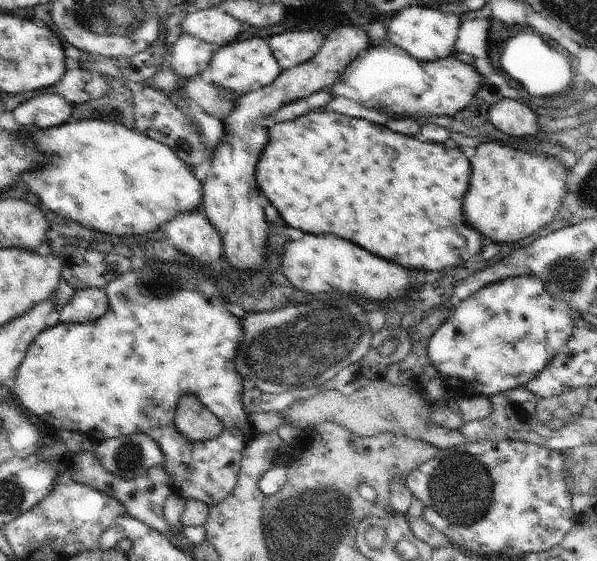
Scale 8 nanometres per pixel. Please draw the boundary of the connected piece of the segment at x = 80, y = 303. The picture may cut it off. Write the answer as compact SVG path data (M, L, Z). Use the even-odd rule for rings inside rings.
M85 288L77 290L73 297L61 308L59 321L83 323L99 319L109 309L108 295L105 288Z

